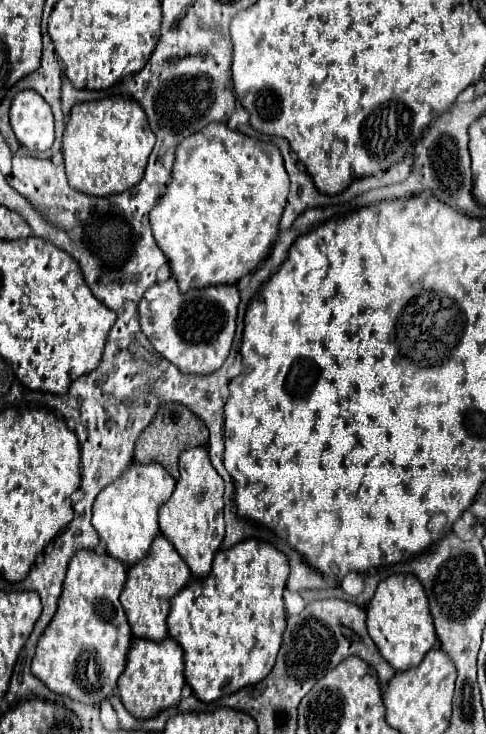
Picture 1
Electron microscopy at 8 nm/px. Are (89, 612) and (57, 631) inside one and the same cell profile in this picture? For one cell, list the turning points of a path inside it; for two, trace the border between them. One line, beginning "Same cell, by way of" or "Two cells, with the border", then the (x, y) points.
Same cell, by way of (59, 624)

